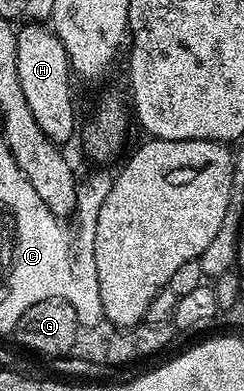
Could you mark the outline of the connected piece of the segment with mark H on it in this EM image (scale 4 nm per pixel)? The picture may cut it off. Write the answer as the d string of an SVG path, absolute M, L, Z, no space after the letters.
M45 23L26 24L17 29L18 41L16 42L16 71L20 74L20 86L24 90L24 99L36 117L36 123L40 130L56 145L66 146L66 143L74 136L74 127L78 124L78 116L74 113L74 88L70 85L72 71L69 56L65 52L65 46L60 38Z

